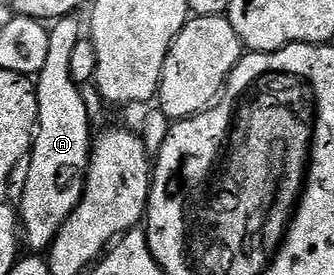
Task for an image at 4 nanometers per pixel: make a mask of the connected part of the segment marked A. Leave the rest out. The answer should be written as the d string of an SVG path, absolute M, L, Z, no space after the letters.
M74 17L53 20L49 28L48 57L44 61L44 69L40 69L36 77L38 125L25 164L26 180L22 183L22 200L16 203L25 246L27 243L29 250L34 253L49 252L60 229L76 205L80 205L86 171L90 168L90 111L82 96L83 88L72 77L72 52L76 50L76 41L84 37L83 24L81 27L76 20Z

